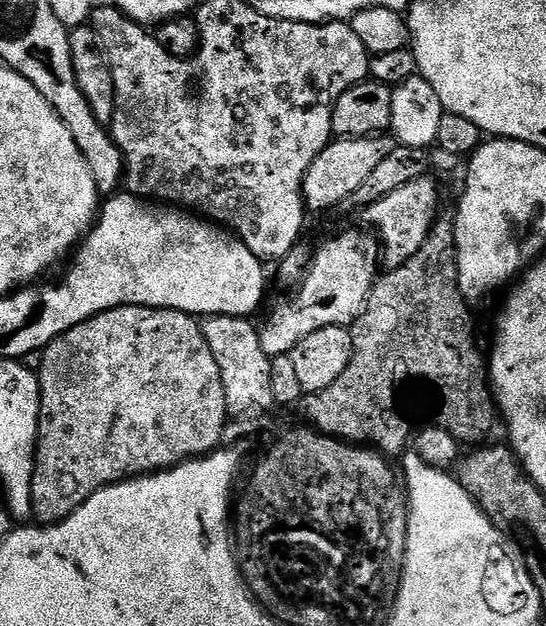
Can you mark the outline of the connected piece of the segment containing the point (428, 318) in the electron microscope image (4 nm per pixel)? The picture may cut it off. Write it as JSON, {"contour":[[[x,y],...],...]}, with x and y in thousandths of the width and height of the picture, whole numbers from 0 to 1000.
{"contour":[[[806,345],[764,409],[740,425],[711,430],[689,449],[668,498],[650,513],[650,567],[625,607],[579,629],[557,628],[544,644],[546,653],[562,660],[570,673],[564,676],[575,685],[630,706],[685,716],[703,728],[731,728],[747,717],[756,693],[753,668],[766,661],[777,661],[795,679],[821,687],[844,709],[890,708],[907,687],[910,644],[896,602],[896,572],[877,554],[877,527],[861,494],[841,452],[833,350]]]}

